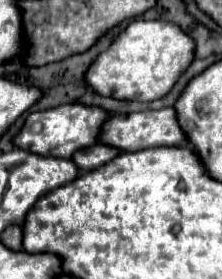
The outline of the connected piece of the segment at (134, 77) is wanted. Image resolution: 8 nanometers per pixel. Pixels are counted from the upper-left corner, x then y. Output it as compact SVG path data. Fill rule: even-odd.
M136 19L128 23L128 27L114 37L110 47L94 59L94 63L84 73L84 81L98 95L104 95L104 97L112 97L120 101L154 101L154 99L164 97L172 89L172 85L178 81L182 71L192 63L192 59L194 59L194 41L178 25L168 23L168 21Z

